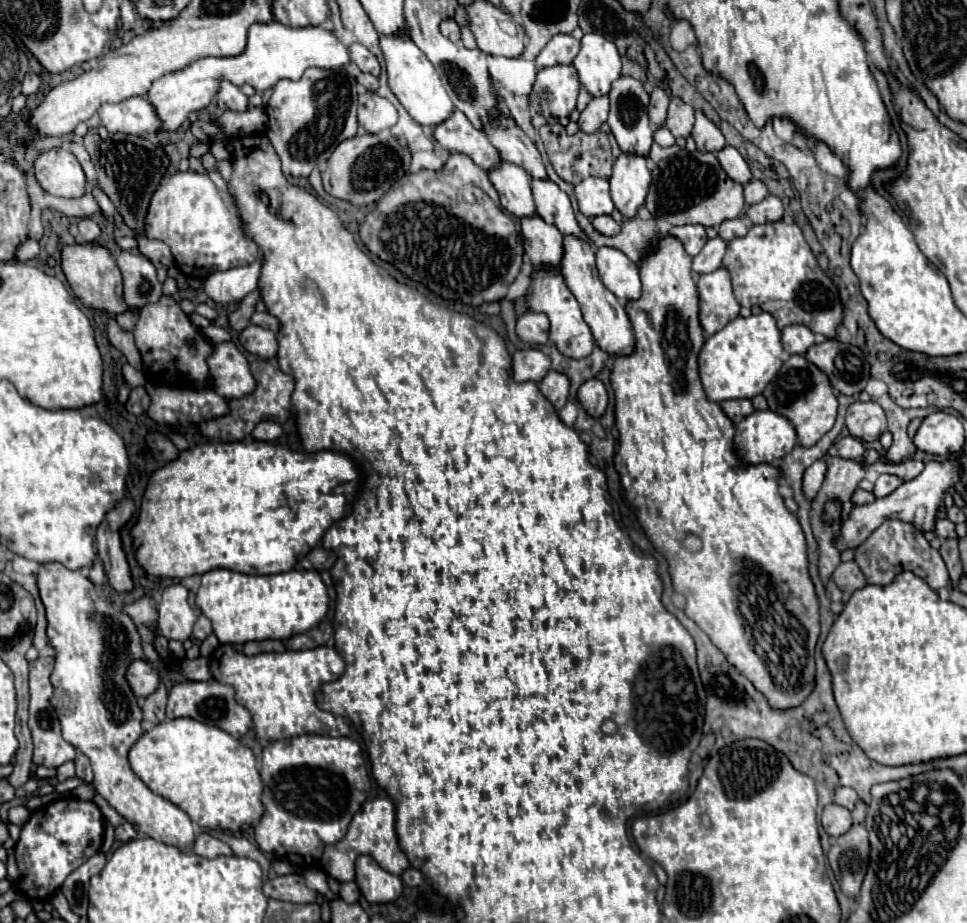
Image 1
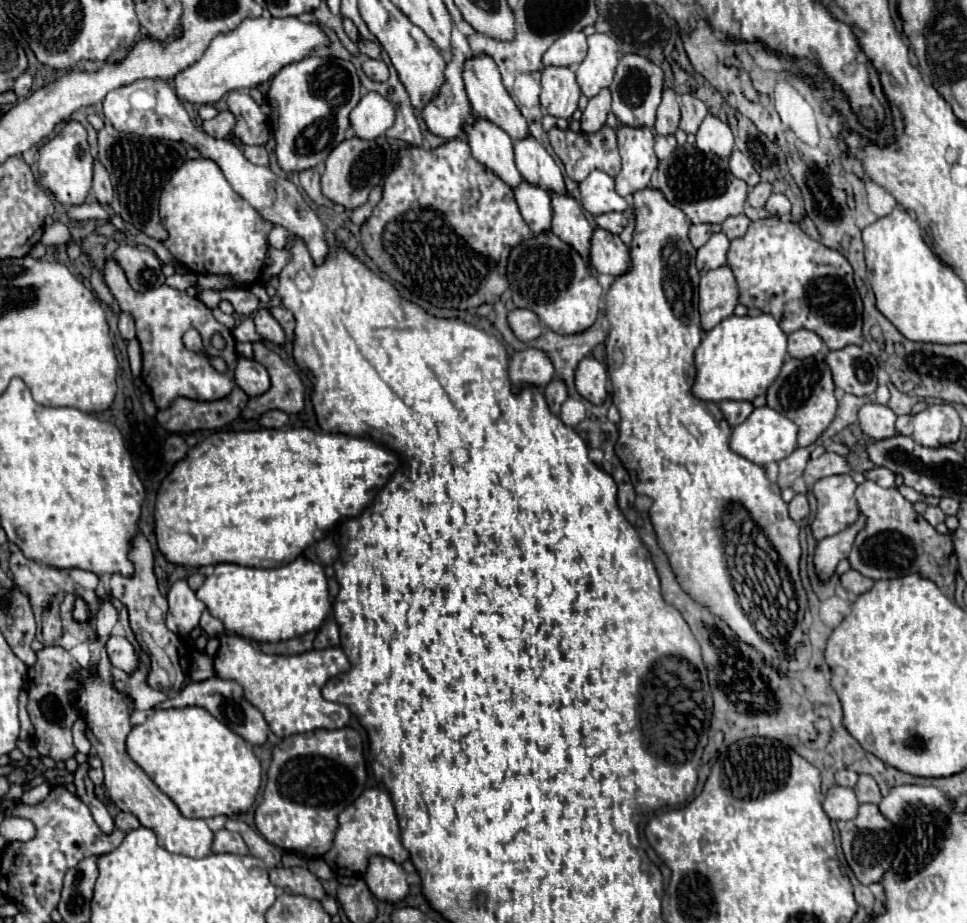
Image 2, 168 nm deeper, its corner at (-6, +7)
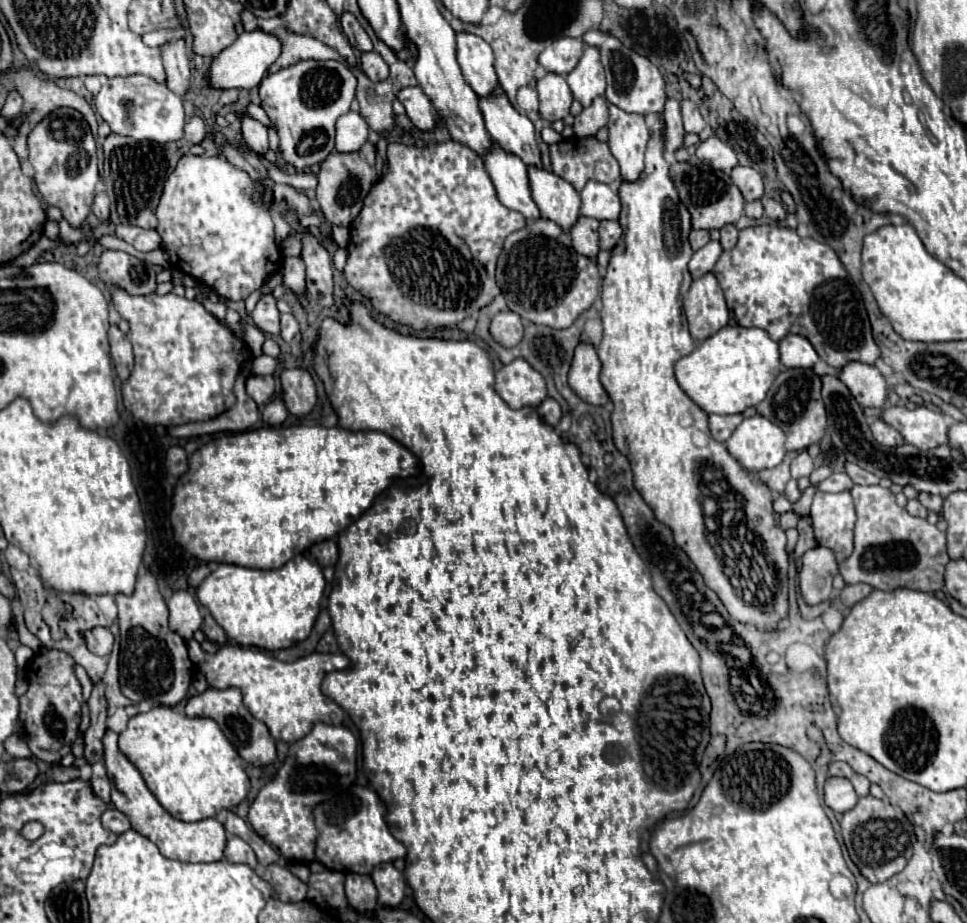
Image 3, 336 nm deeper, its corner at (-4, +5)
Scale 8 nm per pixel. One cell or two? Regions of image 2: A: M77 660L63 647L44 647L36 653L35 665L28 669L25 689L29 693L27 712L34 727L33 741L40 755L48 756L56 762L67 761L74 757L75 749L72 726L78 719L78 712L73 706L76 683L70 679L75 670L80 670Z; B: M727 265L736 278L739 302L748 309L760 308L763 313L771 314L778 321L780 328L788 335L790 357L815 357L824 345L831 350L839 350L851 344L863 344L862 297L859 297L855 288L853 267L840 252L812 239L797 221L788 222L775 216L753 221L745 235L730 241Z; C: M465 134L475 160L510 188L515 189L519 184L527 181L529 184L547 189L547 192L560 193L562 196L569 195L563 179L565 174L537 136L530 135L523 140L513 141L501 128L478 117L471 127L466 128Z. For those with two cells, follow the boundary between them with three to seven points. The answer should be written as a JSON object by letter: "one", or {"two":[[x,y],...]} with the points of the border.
{"A":"one","B":{"two":[[787,334],[800,327],[810,328],[824,344]]},"C":{"two":[[514,141],[511,147],[514,151],[515,166],[524,180]]}}

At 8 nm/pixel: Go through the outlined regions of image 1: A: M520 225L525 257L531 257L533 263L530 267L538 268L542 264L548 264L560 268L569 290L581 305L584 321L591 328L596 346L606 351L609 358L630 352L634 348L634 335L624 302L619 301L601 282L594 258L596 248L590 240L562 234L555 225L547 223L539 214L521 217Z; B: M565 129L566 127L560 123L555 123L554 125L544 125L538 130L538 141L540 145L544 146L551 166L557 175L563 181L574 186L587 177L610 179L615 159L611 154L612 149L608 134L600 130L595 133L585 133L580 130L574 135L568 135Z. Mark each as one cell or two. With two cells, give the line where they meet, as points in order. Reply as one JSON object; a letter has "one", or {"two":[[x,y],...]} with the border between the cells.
{"A":{"two":[[563,234],[561,251],[560,268]]},"B":"one"}

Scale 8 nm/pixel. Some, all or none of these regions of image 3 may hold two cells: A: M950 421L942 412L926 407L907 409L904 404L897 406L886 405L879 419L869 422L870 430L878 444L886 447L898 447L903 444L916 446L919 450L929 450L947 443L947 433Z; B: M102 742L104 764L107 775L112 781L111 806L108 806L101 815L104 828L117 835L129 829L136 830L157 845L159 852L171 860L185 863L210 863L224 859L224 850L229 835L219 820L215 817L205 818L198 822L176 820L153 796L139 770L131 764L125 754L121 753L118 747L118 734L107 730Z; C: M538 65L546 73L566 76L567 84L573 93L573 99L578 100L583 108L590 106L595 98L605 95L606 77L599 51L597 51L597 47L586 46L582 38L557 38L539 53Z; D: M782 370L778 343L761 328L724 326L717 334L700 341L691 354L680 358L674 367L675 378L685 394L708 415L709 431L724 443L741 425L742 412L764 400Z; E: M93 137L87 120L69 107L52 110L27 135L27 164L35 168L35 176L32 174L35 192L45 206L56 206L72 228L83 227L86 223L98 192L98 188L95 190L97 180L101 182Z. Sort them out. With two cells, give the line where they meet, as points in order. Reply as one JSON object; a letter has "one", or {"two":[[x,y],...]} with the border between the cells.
{"A":{"two":[[879,419],[890,425],[905,443]]},"B":{"two":[[111,806],[116,807],[128,819],[131,828]]},"C":{"two":[[586,46],[578,62],[565,75]]},"D":{"two":[[741,414],[710,413],[708,415]]},"E":"one"}

